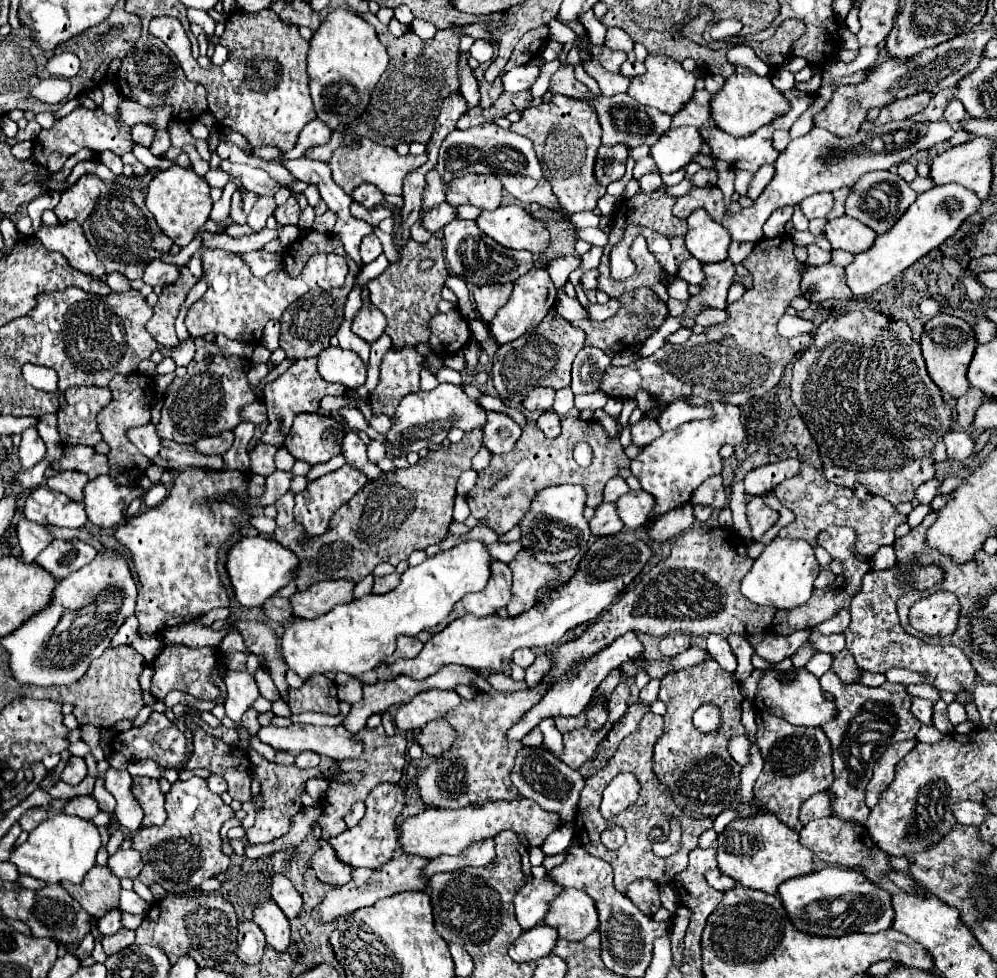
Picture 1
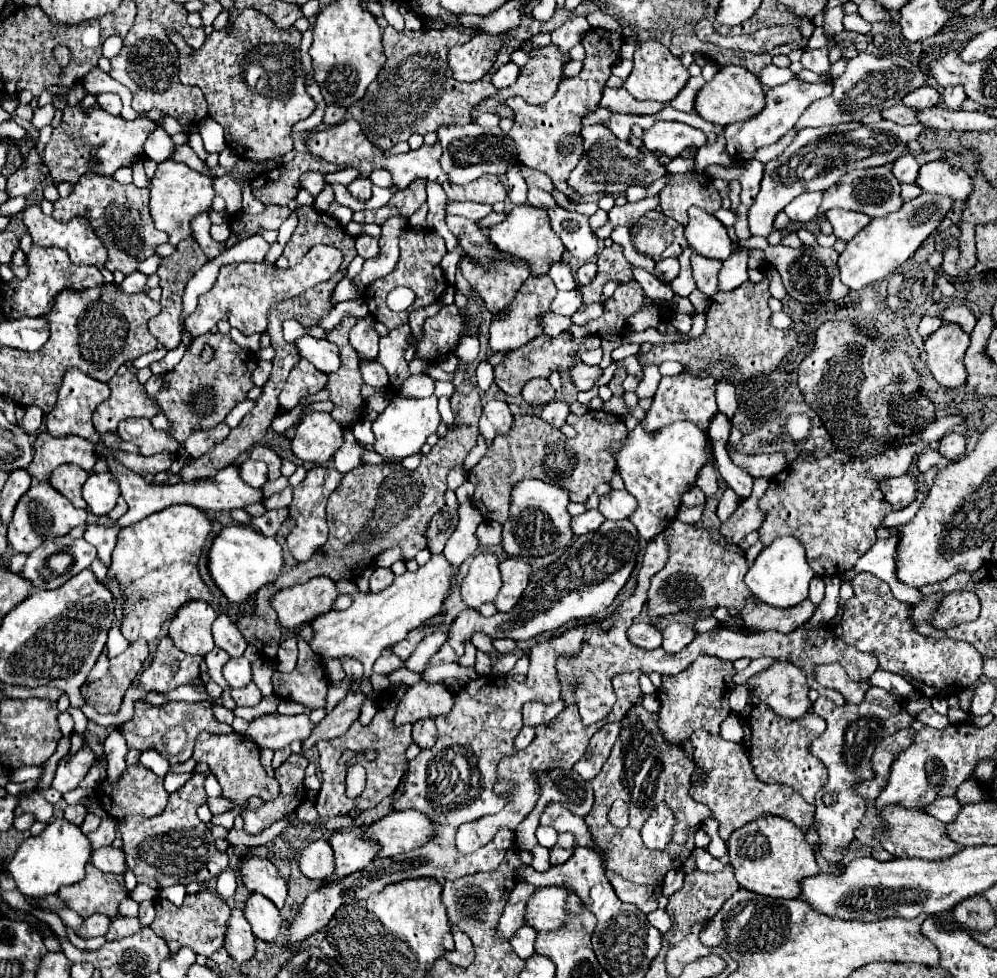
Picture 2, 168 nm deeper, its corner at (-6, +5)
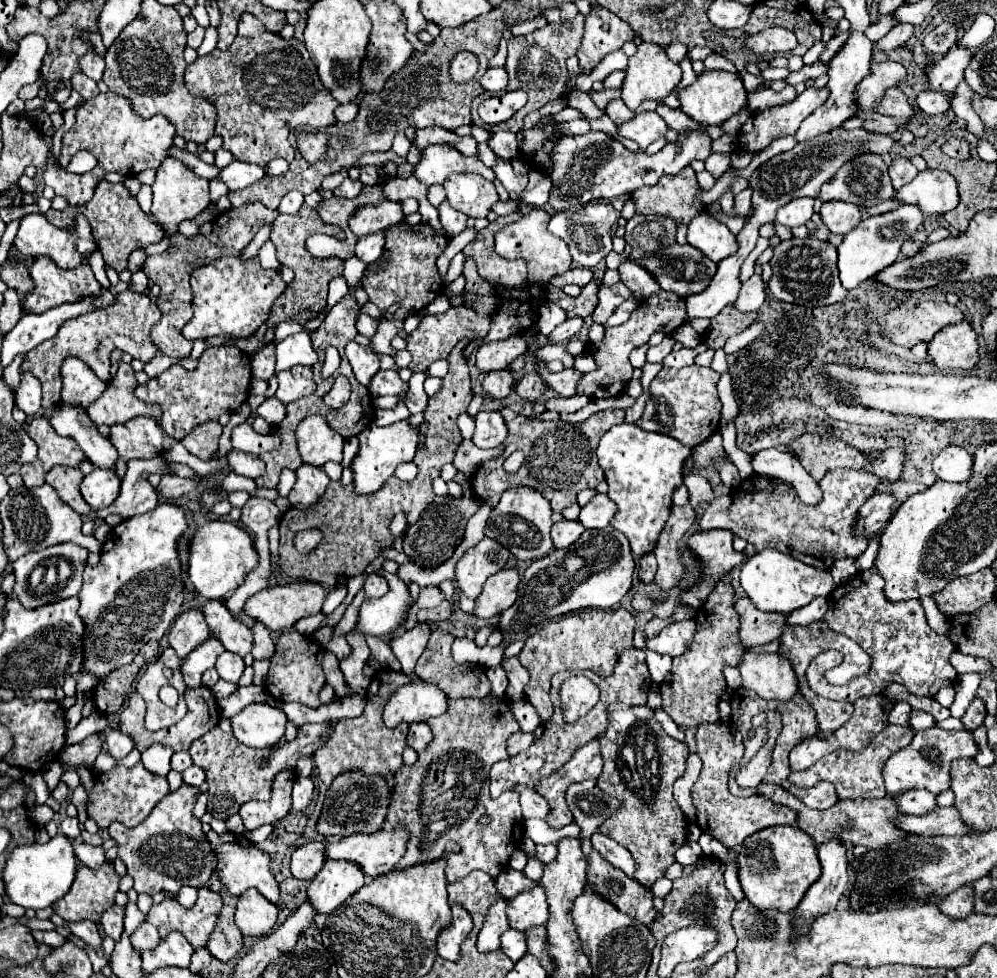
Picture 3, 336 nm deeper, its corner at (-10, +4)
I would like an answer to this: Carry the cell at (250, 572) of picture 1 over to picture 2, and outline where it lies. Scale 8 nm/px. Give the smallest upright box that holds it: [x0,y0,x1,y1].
[208,525,282,603]

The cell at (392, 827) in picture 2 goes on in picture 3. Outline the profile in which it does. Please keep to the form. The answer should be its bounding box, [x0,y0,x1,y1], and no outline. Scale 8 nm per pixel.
[326,828,406,878]

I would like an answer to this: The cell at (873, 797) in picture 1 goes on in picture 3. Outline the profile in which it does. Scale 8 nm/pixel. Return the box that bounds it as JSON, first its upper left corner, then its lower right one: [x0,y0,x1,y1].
[788,724,914,798]

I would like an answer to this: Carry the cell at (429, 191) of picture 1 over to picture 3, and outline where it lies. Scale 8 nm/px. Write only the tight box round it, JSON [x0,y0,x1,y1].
[350,202,404,238]

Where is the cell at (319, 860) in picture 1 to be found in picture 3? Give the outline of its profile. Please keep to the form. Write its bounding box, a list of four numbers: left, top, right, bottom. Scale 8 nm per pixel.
[290,842,324,880]

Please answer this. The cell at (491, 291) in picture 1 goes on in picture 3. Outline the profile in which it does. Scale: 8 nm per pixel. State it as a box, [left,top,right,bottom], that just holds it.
[462,212,527,288]

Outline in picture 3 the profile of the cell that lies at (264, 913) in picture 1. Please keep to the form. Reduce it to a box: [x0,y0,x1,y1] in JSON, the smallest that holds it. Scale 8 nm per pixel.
[236,888,278,936]

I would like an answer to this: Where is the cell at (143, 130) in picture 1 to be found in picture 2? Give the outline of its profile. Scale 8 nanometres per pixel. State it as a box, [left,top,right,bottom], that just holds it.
[144,127,174,163]

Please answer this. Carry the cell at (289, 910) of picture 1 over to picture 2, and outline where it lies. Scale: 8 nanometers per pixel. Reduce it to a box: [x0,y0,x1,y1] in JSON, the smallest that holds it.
[234,847,288,909]

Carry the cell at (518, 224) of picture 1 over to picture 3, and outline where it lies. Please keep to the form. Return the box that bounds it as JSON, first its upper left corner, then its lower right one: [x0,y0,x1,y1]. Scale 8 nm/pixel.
[496,208,572,284]

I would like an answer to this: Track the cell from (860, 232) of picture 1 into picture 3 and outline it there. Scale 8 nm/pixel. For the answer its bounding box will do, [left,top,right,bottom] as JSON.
[820,200,862,234]

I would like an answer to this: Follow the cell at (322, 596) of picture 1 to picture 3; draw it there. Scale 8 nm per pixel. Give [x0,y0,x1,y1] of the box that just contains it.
[244,582,326,630]

